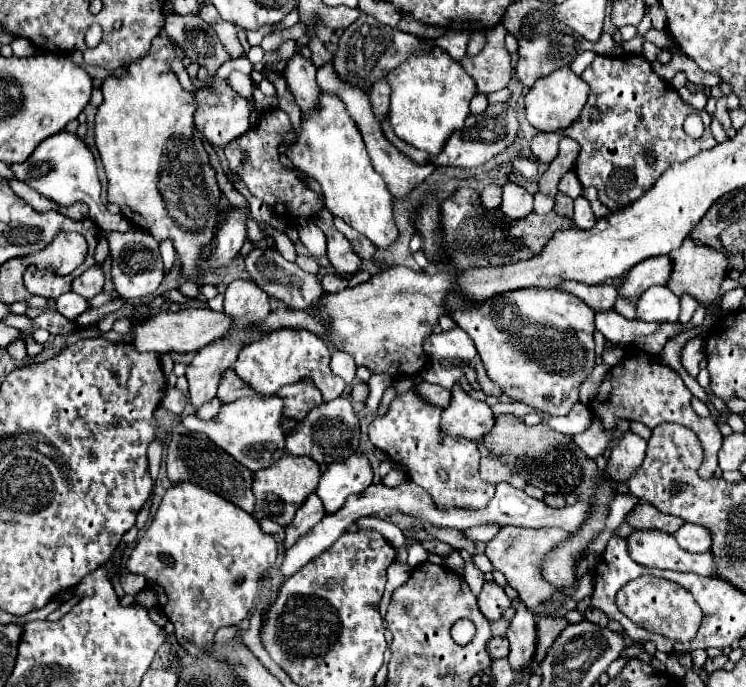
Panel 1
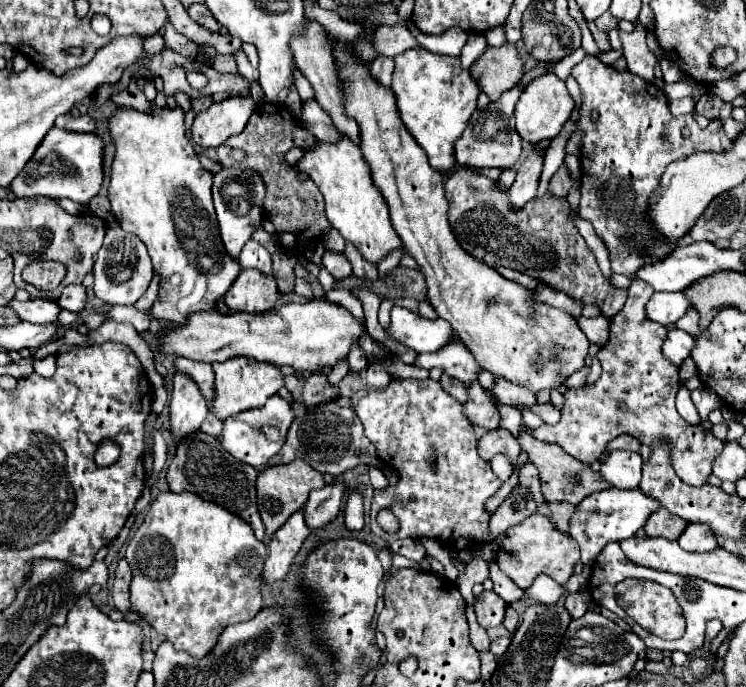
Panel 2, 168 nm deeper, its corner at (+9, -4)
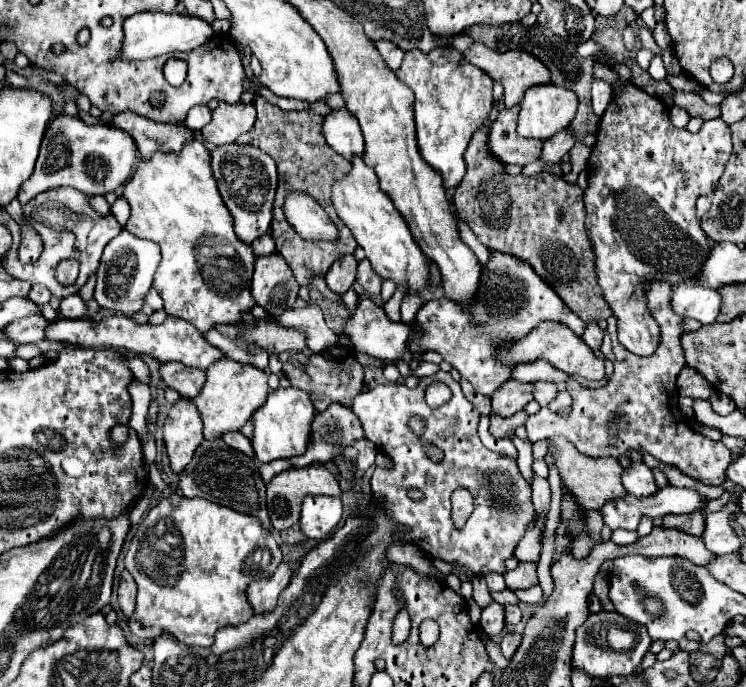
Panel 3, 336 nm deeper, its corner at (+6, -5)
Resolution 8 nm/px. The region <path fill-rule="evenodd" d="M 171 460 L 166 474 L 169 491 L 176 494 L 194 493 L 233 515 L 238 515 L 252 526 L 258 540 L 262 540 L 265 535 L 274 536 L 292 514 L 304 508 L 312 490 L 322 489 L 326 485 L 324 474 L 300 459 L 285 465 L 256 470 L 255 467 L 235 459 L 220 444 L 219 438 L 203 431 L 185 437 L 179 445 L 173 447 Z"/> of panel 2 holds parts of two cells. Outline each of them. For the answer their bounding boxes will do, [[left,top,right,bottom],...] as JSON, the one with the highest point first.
[[166,431,265,540],[257,459,325,536]]

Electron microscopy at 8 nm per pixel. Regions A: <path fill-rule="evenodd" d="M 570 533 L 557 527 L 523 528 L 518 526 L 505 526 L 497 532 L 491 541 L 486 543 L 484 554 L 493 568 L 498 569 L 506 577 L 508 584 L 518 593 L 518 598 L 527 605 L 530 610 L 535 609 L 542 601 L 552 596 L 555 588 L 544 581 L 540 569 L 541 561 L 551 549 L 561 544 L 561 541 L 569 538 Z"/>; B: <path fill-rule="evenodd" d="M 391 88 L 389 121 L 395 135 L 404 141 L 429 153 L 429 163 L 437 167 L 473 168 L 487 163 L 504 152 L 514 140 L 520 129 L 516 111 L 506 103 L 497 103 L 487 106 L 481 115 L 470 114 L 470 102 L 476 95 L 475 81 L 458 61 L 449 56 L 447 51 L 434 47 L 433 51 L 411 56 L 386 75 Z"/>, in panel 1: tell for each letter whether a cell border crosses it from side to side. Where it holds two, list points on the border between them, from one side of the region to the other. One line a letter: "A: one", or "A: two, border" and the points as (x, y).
A: one
B: two, border (470, 114), (461, 126), (447, 138), (437, 154), (431, 156)

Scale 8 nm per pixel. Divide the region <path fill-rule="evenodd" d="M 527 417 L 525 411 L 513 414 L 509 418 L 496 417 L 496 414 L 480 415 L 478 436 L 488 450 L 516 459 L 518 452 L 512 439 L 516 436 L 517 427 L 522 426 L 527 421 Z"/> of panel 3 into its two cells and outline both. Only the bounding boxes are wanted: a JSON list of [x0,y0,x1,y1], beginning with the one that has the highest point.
[[489,411,528,440],[478,415,518,458]]

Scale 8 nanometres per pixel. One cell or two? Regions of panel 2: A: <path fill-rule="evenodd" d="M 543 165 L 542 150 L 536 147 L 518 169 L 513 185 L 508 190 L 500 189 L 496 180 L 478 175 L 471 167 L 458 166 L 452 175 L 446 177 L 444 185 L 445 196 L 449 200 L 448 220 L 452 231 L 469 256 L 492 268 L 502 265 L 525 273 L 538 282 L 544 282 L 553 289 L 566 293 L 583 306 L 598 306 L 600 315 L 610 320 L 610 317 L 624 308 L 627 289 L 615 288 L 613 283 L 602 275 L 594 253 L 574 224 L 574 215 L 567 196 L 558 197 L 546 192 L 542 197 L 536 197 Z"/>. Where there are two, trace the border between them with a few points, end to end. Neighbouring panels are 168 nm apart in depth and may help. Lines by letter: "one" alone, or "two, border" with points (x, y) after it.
A: two, border (507, 190), (508, 202), (514, 208), (521, 207), (535, 197)

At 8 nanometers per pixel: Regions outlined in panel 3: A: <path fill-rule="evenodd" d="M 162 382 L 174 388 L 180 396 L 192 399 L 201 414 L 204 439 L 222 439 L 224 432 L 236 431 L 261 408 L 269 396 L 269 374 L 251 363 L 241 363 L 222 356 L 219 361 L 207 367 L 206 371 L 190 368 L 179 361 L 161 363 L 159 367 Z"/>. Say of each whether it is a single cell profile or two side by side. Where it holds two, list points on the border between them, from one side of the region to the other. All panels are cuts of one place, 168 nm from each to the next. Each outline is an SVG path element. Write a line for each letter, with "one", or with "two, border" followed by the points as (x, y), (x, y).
A: two, border (206, 371), (202, 388), (191, 398)

